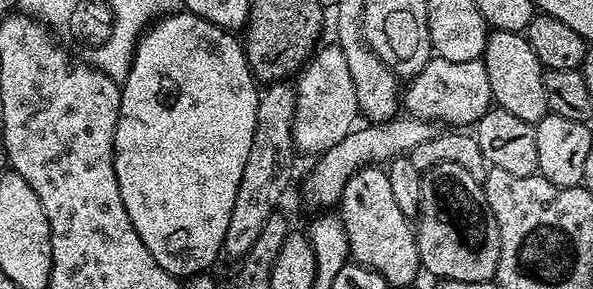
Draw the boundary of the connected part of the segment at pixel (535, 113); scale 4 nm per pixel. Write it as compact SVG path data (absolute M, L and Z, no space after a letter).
M491 30L486 36L486 51L481 60L488 69L488 85L492 85L492 97L499 107L508 109L520 121L539 123L548 114L544 68L525 34L517 31Z

